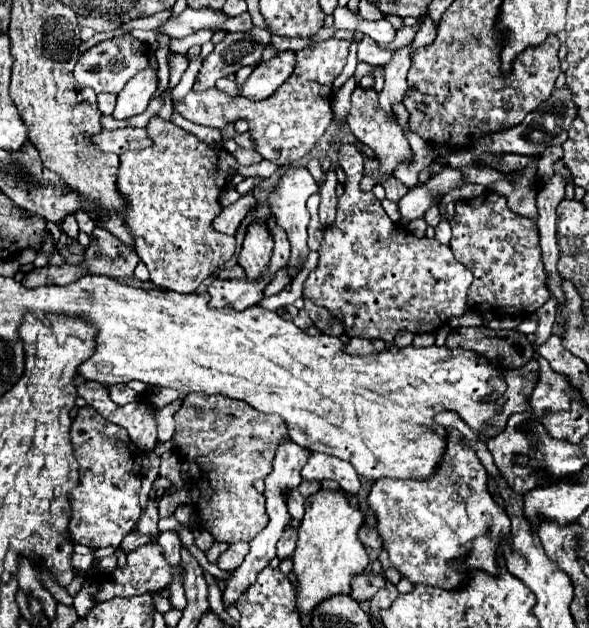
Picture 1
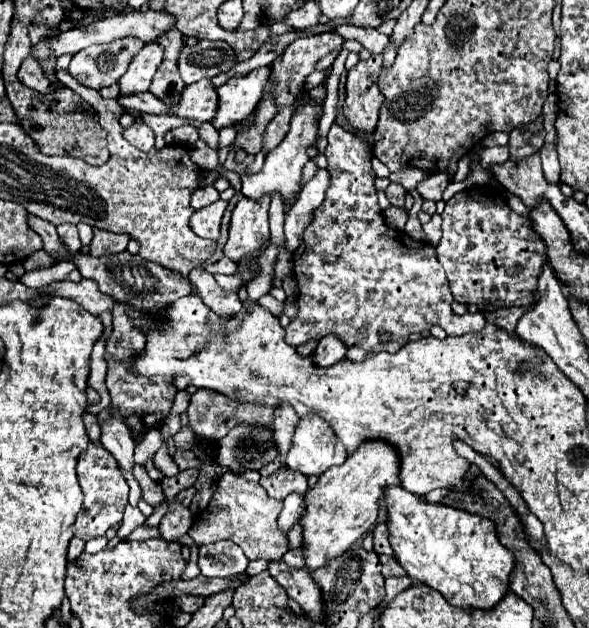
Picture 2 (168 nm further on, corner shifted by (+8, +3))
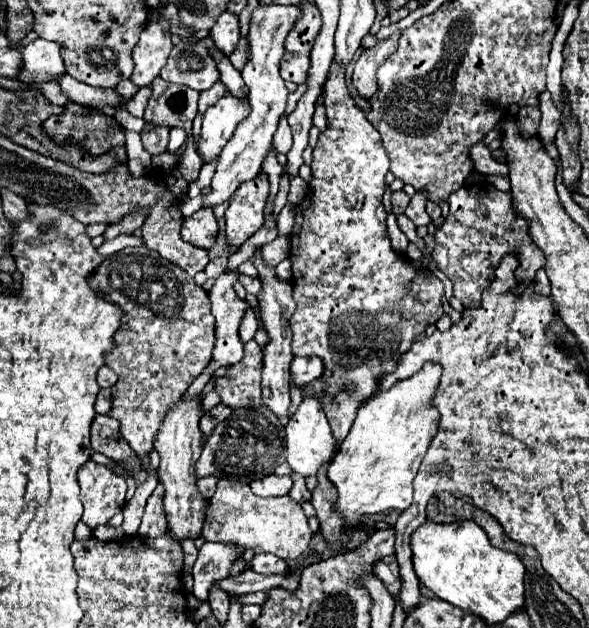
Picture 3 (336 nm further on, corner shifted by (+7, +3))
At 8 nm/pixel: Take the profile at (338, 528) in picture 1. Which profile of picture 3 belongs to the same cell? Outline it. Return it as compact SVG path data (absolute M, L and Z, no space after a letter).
M424 363L424 367L408 377L398 381L386 391L378 391L372 395L360 409L354 419L354 425L346 439L340 445L338 455L332 459L328 467L328 479L338 489L338 505L336 511L342 513L348 521L348 529L358 523L358 517L370 513L386 513L386 511L404 511L412 503L412 481L420 467L422 457L426 455L440 421L440 413L432 403L432 395L440 383L442 369L438 363Z

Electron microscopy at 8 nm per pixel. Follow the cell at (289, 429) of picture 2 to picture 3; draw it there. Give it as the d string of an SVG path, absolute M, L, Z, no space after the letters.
M260 247L254 253L254 267L258 269L258 277L262 283L262 291L256 295L258 305L260 305L260 323L268 331L268 347L262 347L264 353L264 369L262 369L262 401L268 405L282 421L288 417L288 407L290 407L290 361L292 361L292 351L290 351L290 341L292 333L288 327L288 319L294 313L294 299L292 299L292 285L284 279L280 279L274 271L274 267L264 265Z

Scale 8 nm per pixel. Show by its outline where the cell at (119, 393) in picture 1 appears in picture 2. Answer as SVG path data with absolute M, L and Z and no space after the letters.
M105 407L101 413L97 413L97 423L101 427L103 447L107 447L107 451L111 451L115 455L115 459L123 471L123 477L131 487L129 503L133 507L137 507L141 501L141 487L133 475L135 441L131 439L131 431L127 431L127 425L123 423L123 419L119 419L119 415L111 415L109 407Z

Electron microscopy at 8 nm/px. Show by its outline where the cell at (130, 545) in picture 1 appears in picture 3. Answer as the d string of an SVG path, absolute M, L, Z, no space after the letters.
M208 475L208 477L198 479L198 489L200 489L200 493L202 493L206 499L210 499L210 497L214 495L214 491L216 491L216 483L218 483L218 477Z

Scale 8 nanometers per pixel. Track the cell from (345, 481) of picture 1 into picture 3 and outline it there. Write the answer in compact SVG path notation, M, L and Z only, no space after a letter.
M312 397L302 399L298 411L286 425L286 449L288 449L288 465L292 467L292 471L296 471L304 477L316 475L318 467L322 467L324 463L328 463L334 457L336 439L332 437L328 419L326 419L318 399L312 399Z

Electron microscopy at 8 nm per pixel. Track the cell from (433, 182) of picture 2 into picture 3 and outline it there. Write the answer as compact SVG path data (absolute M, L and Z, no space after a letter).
M416 193L416 195L412 197L408 209L404 211L404 213L408 215L408 219L410 219L416 227L420 227L420 225L428 225L428 223L432 221L430 217L424 217L424 203L426 203L424 193Z

